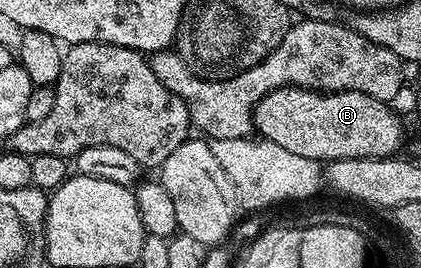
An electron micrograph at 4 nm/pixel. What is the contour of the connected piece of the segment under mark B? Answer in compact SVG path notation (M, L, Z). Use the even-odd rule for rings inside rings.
M282 86L273 92L265 95L260 102L255 106L255 116L253 119L254 129L259 130L258 137L260 139L267 139L278 147L286 148L293 152L294 155L308 157L309 160L317 161L322 164L330 164L336 162L339 158L389 158L400 153L399 145L403 142L403 122L404 119L396 114L391 109L388 103L377 100L373 96L365 96L365 92L349 92L348 90L328 90L326 92L321 90L306 90L303 86Z

